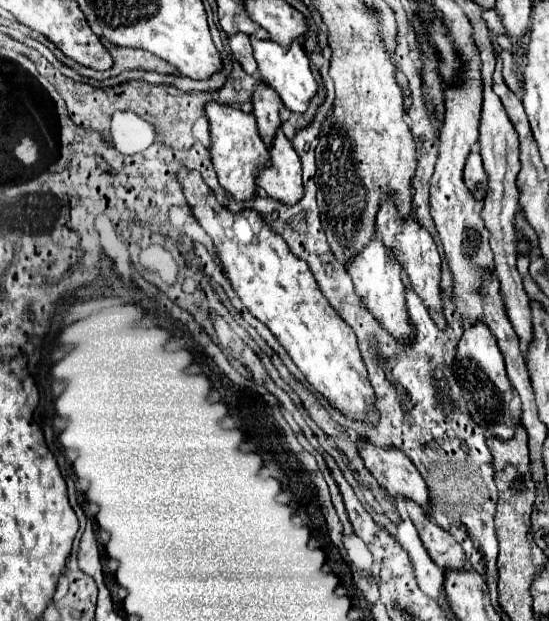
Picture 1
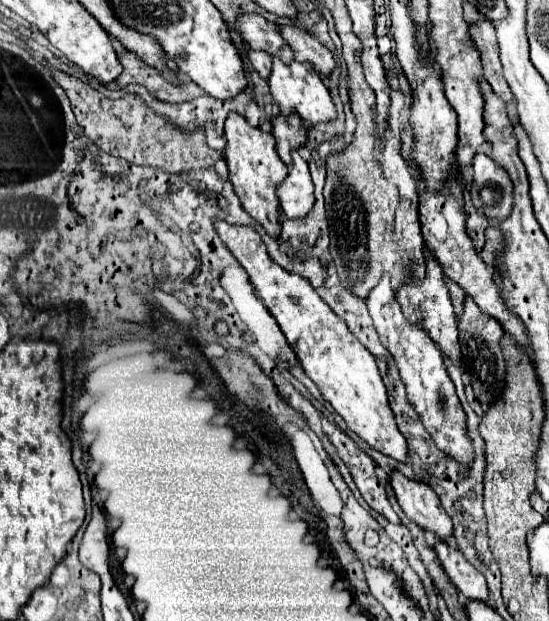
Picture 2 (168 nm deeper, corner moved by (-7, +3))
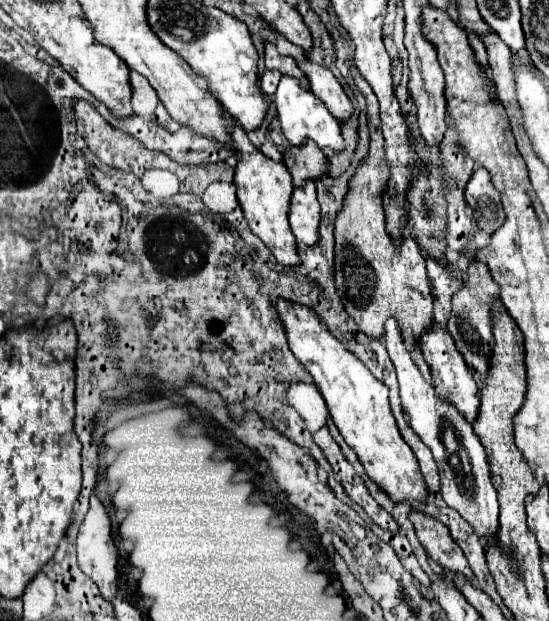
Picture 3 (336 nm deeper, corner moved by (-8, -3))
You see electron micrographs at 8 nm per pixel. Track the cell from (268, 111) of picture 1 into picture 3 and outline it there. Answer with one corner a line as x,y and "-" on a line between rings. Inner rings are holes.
306,140
304,146
292,146
284,154
284,162
288,166
288,172
292,174
294,186
302,188
306,180
318,180
328,174
328,158
320,148
312,142

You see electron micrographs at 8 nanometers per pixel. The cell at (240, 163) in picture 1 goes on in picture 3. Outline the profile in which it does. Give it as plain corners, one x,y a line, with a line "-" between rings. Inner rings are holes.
242,126
232,128
232,140
234,148
238,154
242,154
242,160
236,166
234,174
234,186
236,186
236,196
240,202
240,208
244,212
244,218
250,226
250,230
266,244
266,248
274,254
278,264
282,266
298,266
298,248
296,248
296,238
292,236
290,224
288,224
288,212
290,212
290,196
294,192
292,176
286,170
284,164
278,164
270,158
266,158
260,150
252,146
248,140
246,132

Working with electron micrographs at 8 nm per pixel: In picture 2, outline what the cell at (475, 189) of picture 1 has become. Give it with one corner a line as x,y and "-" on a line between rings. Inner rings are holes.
483,152
473,160
471,200
487,218
505,220
513,210
513,186
507,172

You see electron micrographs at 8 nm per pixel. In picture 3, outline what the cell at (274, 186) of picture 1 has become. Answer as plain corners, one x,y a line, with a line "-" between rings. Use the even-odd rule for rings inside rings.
306,182
304,188
296,188
290,204
290,226
300,246
312,246
320,238
320,204
316,200
316,184

